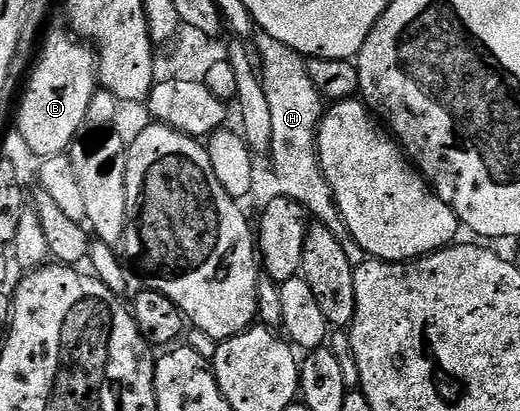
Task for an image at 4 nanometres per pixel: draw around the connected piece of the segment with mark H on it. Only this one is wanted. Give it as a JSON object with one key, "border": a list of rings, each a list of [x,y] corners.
{"border":[[[257,32],[255,41],[258,74],[263,82],[266,100],[270,103],[273,135],[270,168],[278,179],[281,197],[297,201],[315,224],[326,226],[330,235],[342,243],[342,251],[346,251],[346,259],[350,259],[353,267],[360,265],[366,259],[365,251],[354,239],[354,235],[350,235],[324,173],[320,170],[320,156],[316,154],[316,132],[320,129],[320,118],[324,115],[326,105],[310,79],[308,61],[298,51],[286,47],[286,43],[278,43],[278,39],[269,33]]]}

